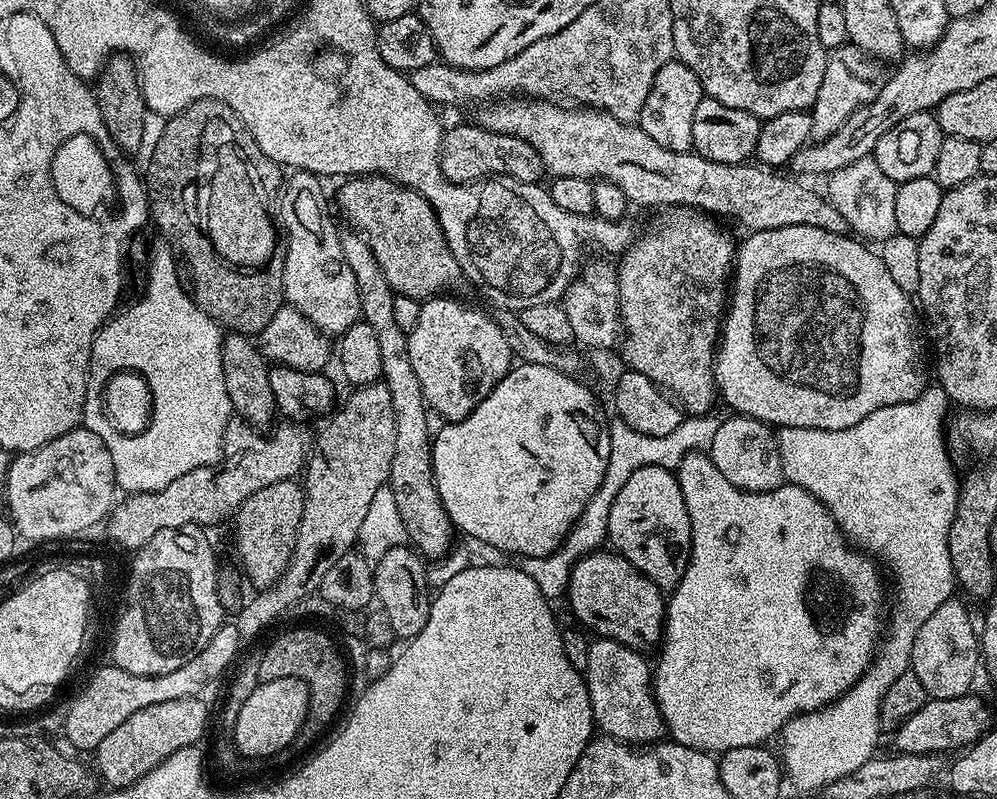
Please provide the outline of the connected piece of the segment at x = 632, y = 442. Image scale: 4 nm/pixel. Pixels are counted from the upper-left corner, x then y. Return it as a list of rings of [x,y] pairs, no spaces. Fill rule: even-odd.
[[[618,418],[609,421],[610,457],[607,462],[606,474],[603,476],[598,490],[591,496],[586,510],[576,519],[574,526],[568,532],[567,538],[555,551],[548,556],[526,556],[521,559],[520,567],[542,590],[545,597],[555,600],[567,593],[572,567],[594,551],[599,551],[607,541],[609,530],[610,506],[622,490],[630,475],[642,466],[662,466],[663,468],[677,469],[686,454],[697,451],[698,444],[692,441],[693,421],[688,418],[681,419],[678,430],[670,430],[670,434],[655,436],[654,434],[641,434],[626,425]]]

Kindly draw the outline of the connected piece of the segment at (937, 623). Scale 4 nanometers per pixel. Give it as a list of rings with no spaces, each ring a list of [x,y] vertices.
[[[958,598],[938,606],[923,622],[914,638],[910,671],[917,675],[929,699],[956,698],[967,695],[977,670],[980,670],[979,637],[967,608]]]

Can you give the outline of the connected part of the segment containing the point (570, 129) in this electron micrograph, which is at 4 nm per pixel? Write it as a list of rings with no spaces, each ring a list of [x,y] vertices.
[[[504,98],[491,106],[481,107],[479,112],[478,123],[481,128],[488,128],[498,134],[517,136],[530,142],[530,146],[538,150],[538,158],[542,158],[545,169],[553,177],[609,180],[622,190],[622,194],[626,194],[626,198],[633,205],[641,204],[644,208],[657,207],[656,209],[661,206],[683,206],[709,214],[718,212],[722,216],[737,216],[745,224],[745,229],[753,232],[778,230],[782,226],[818,226],[818,230],[830,230],[841,234],[849,231],[846,218],[842,218],[842,214],[834,210],[827,195],[820,193],[819,196],[814,189],[804,185],[807,183],[791,175],[779,176],[782,175],[779,171],[769,170],[752,162],[710,162],[696,155],[695,151],[671,152],[658,146],[658,142],[654,142],[654,138],[650,138],[650,134],[643,132],[640,127],[614,118],[609,112],[602,112],[599,108],[565,106],[560,102],[535,98]]]

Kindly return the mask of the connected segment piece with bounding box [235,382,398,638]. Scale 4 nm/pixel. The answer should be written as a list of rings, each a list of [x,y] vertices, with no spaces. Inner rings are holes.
[[[377,382],[352,388],[349,393],[348,401],[344,405],[341,403],[323,421],[324,429],[314,436],[302,476],[302,522],[298,526],[298,538],[288,569],[267,590],[257,591],[249,604],[240,604],[235,613],[235,631],[241,637],[258,635],[299,600],[306,599],[311,592],[319,593],[320,584],[334,567],[334,562],[357,547],[358,530],[362,530],[370,502],[374,502],[374,494],[389,483],[388,475],[394,462],[394,438],[398,438],[390,390],[387,384]]]

